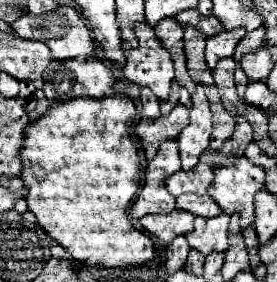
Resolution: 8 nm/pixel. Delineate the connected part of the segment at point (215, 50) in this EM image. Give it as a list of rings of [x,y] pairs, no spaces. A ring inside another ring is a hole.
[[[231,29],[231,31],[221,31],[219,35],[207,37],[207,47],[205,47],[205,59],[209,69],[213,71],[213,67],[217,65],[217,59],[223,57],[233,57],[233,51],[237,47],[237,43],[243,39],[247,31],[245,29]]]

